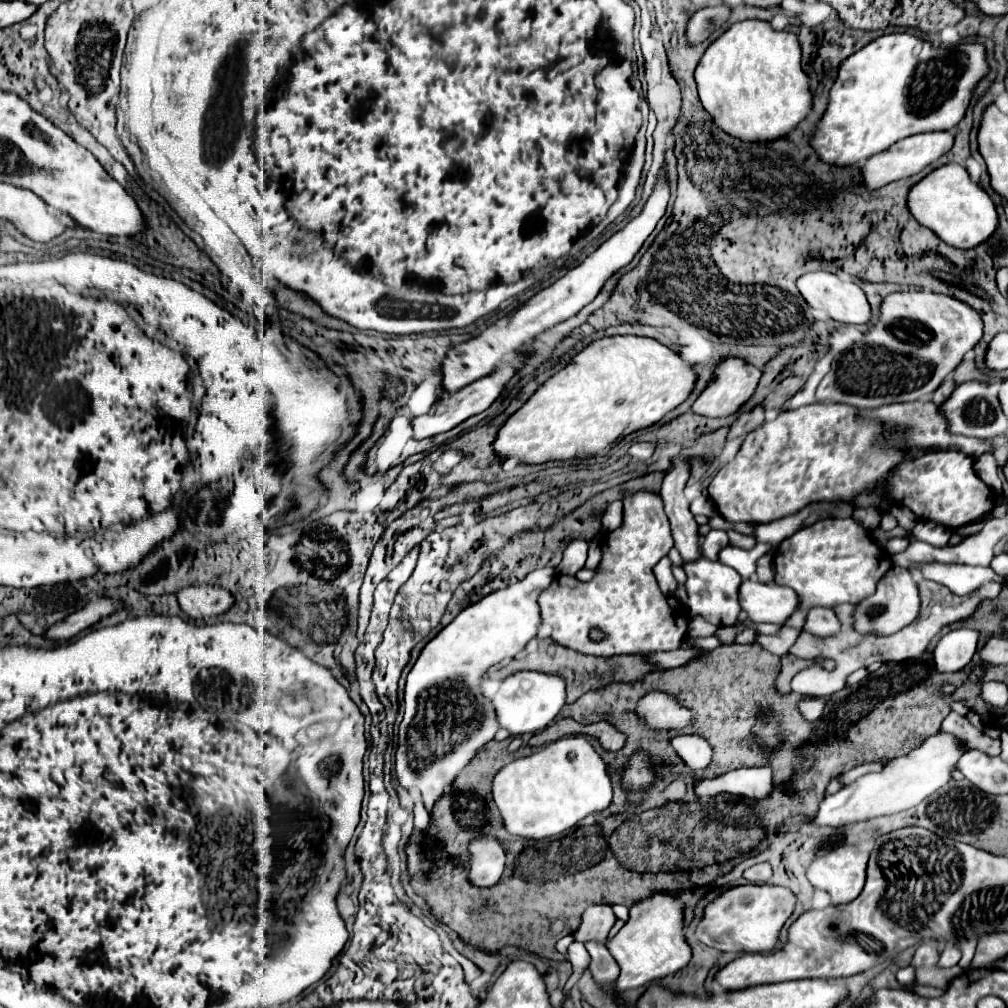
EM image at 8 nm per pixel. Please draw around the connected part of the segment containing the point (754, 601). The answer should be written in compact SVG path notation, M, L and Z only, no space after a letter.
M745 580L739 588L739 604L755 624L783 624L797 610L799 598L791 588L777 586L775 582L761 584L757 580Z

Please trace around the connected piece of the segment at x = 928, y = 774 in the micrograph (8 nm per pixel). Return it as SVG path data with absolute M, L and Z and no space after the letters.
M941 730L935 736L929 736L919 748L915 748L907 756L895 758L891 764L883 768L883 772L861 776L851 786L841 788L833 796L827 796L819 804L819 812L813 822L821 826L845 826L859 820L869 820L875 816L907 810L911 808L911 802L917 804L925 800L927 796L931 796L951 780L951 774L957 770L959 756L963 756L965 750L967 748L961 744L957 736Z

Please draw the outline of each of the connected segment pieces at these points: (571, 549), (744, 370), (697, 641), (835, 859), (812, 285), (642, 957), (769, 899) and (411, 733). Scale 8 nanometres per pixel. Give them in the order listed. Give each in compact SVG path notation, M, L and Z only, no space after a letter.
M573 540L573 542L565 548L565 552L563 552L563 560L561 560L561 564L557 566L557 574L575 576L575 574L585 566L587 550L589 550L587 540Z
M727 356L727 358L723 358L717 364L717 368L713 372L713 378L709 380L709 384L705 386L701 396L693 402L691 410L701 414L701 416L709 416L709 418L729 416L729 414L737 412L749 400L749 396L755 392L755 388L759 384L759 378L761 378L761 370L759 368L755 368L753 364L745 362L743 358Z
M715 636L707 638L690 638L692 646L697 646L702 650L713 650L721 645L721 642Z
M839 846L829 850L827 854L815 858L807 868L807 878L821 892L820 896L831 896L833 904L847 904L855 900L865 884L865 868L867 868L869 854L861 852L857 846Z
M811 272L797 280L801 298L815 310L825 310L829 318L845 324L865 324L871 318L869 302L863 290L839 280L831 272Z
M655 894L637 902L629 910L629 922L607 942L609 952L619 964L619 976L613 982L617 992L645 986L657 978L673 974L687 966L691 948L683 936L683 906L685 902L671 894Z
M745 884L721 892L703 908L697 940L721 952L769 952L777 944L779 930L795 908L795 896L783 886Z
M543 568L531 572L525 580L505 588L497 590L477 604L467 606L449 626L445 626L427 646L421 650L415 666L407 674L405 682L405 716L403 722L399 724L399 746L395 754L395 770L397 770L397 780L403 788L409 792L421 796L427 812L431 814L435 802L439 796L451 788L455 776L477 756L477 752L495 738L499 724L495 720L495 708L489 698L485 698L479 692L479 684L493 664L513 658L519 654L529 640L537 636L537 628L541 624L541 612L539 612L539 592L543 588L549 588L551 580L555 576L553 568Z

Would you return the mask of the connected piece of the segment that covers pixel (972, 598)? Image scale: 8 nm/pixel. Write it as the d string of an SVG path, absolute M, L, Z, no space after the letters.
M919 580L919 590L921 590L921 614L915 622L911 622L907 628L903 628L901 632L895 632L891 636L875 636L875 634L859 634L853 630L843 630L835 636L825 636L825 638L817 638L811 636L809 632L801 632L797 642L791 648L791 654L799 656L799 658L831 658L837 662L835 672L827 672L819 682L819 686L793 686L793 692L801 694L801 696L809 696L809 698L823 698L829 696L833 692L837 692L839 688L845 686L845 678L857 670L857 668L867 668L869 664L881 660L881 662L903 662L909 658L919 658L929 640L947 624L953 624L957 620L965 620L969 618L977 604L985 598L995 598L1001 592L1001 584L999 582L987 582L983 584L979 590L967 594L967 596L957 596L953 594L949 588L945 588L943 584L931 582L931 580Z

